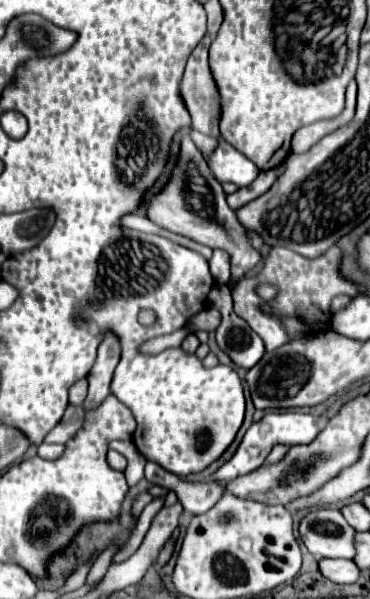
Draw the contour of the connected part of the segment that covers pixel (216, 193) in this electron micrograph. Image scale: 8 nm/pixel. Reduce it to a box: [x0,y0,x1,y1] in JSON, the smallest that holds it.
[146,134,260,288]

